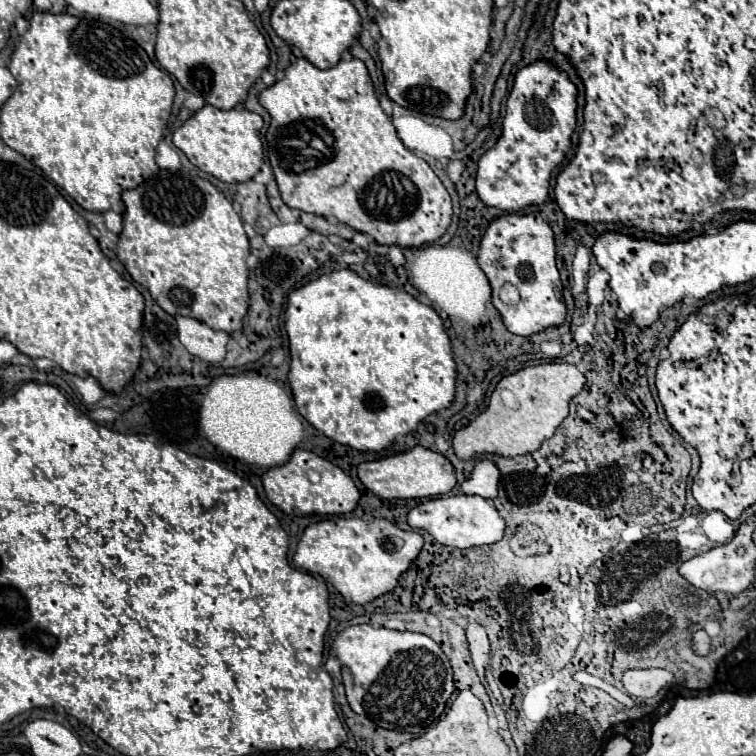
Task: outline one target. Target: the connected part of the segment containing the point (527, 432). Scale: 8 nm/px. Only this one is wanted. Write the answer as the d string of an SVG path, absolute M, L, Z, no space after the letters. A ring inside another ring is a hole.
M543 363L503 377L491 395L489 407L465 429L455 433L453 437L455 455L459 459L471 459L481 453L517 457L537 451L543 441L553 437L555 429L567 417L569 401L583 389L583 385L585 385L585 375L575 365L569 363ZM503 389L515 395L519 409L511 409L503 403L501 399Z

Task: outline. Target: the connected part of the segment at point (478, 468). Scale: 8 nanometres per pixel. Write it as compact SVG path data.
M485 459L475 465L471 477L463 481L461 491L465 495L479 495L483 499L495 499L497 485L499 485L499 469L493 465L493 461Z

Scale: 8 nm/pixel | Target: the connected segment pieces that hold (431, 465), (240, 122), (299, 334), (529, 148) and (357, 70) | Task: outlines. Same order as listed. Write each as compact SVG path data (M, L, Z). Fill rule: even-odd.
M421 445L413 447L407 453L365 461L357 467L357 475L361 483L381 499L431 499L449 493L457 483L453 465L441 453L435 453Z
M205 105L203 109L195 111L187 119L187 123L183 123L173 133L173 143L201 171L225 183L241 183L253 179L253 175L259 171L263 163L263 143L259 131L261 127L263 127L261 115L247 111L243 107L223 111L213 105Z
M339 269L339 271L325 273L325 275L321 275L313 281L309 281L307 285L295 289L289 295L287 309L285 309L285 329L287 329L287 335L289 335L289 353L291 353L289 383L291 383L291 389L293 389L295 405L299 409L299 413L315 429L319 429L321 433L325 433L329 439L333 439L337 443L349 445L349 447L359 449L359 451L383 451L385 447L389 447L395 441L395 437L415 431L417 425L427 415L451 407L451 403L455 399L457 365L455 365L455 359L453 359L451 341L449 341L449 335L443 327L443 321L441 321L441 317L437 315L437 311L433 307L419 303L415 297L411 297L403 289L381 285L381 283L371 283L371 281L363 279L359 273L355 273L351 269Z
M547 61L517 71L505 103L503 133L477 163L475 187L487 207L517 213L529 205L547 203L551 171L563 161L571 145L577 109L575 97L577 89L569 77Z
M301 57L287 67L281 81L259 93L259 103L273 117L267 131L269 159L285 205L315 215L331 215L371 235L381 245L421 247L441 239L447 231L453 215L451 197L427 161L409 151L397 137L389 115L385 115L375 97L371 77L361 59L343 57L335 67L321 71ZM333 87L341 91L339 95L335 93L335 97Z

